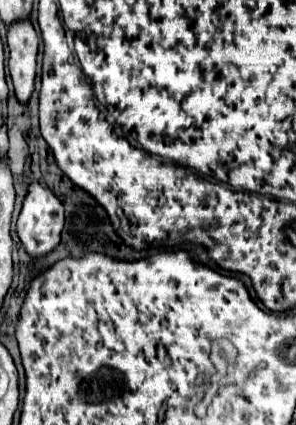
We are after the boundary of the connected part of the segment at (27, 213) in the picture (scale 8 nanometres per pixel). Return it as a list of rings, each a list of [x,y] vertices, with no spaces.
[[[32,181],[16,221],[16,233],[24,249],[34,257],[46,255],[60,243],[62,227],[64,207],[60,199],[42,183]]]

